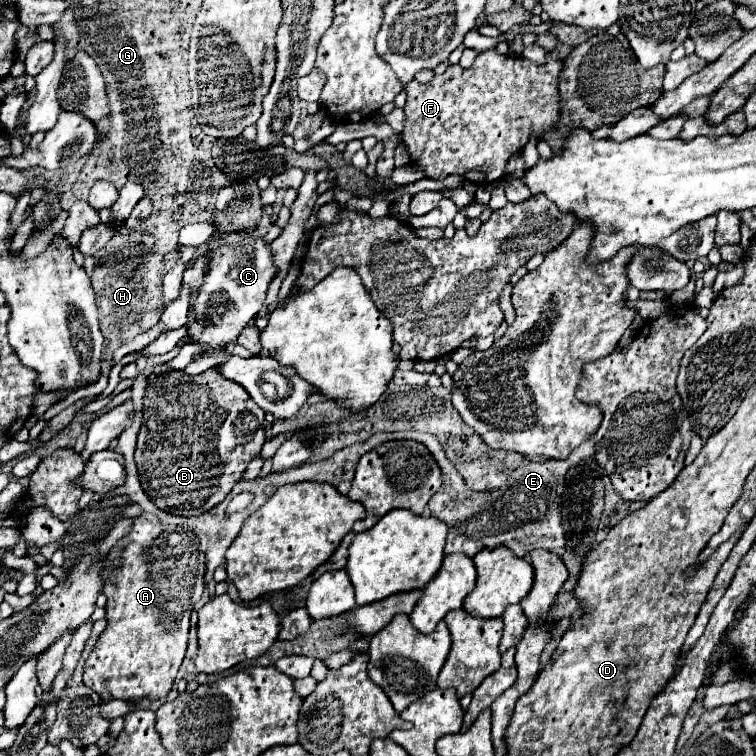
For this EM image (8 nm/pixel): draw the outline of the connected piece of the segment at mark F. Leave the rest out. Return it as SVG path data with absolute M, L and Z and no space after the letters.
M487 50L475 58L471 68L449 66L443 74L435 74L425 84L419 84L417 80L407 84L407 104L403 108L405 126L401 140L409 152L411 164L431 180L443 180L451 174L459 174L473 184L491 184L501 180L509 158L527 146L531 134L541 140L547 130L559 126L559 72L563 68L563 60L557 50L547 52L545 60L545 64L535 64L523 56Z

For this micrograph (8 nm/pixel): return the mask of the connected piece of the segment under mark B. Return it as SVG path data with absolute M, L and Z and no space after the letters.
M215 368L199 374L199 376L185 376L183 372L167 372L163 376L155 376L153 372L149 374L149 386L147 386L147 396L145 396L145 408L143 408L143 426L141 426L141 432L139 432L139 440L137 440L137 450L135 450L135 464L137 464L137 470L139 470L139 478L141 478L141 484L143 484L143 490L147 492L147 496L151 496L155 490L151 488L159 488L161 494L159 496L153 496L153 498L159 498L159 508L165 510L165 512L171 512L175 516L201 516L205 512L209 512L211 508L219 506L225 496L231 492L231 488L241 480L243 472L247 470L247 464L259 456L261 448L265 444L265 412L251 400L251 396L247 396L247 392L223 378Z

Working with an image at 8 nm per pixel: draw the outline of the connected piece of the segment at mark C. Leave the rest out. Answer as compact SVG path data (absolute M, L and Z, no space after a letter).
M251 238L243 244L223 244L209 252L207 274L199 294L187 314L187 334L191 342L219 348L235 342L241 330L263 308L263 300L271 280L275 278L275 262L271 246L263 238Z

